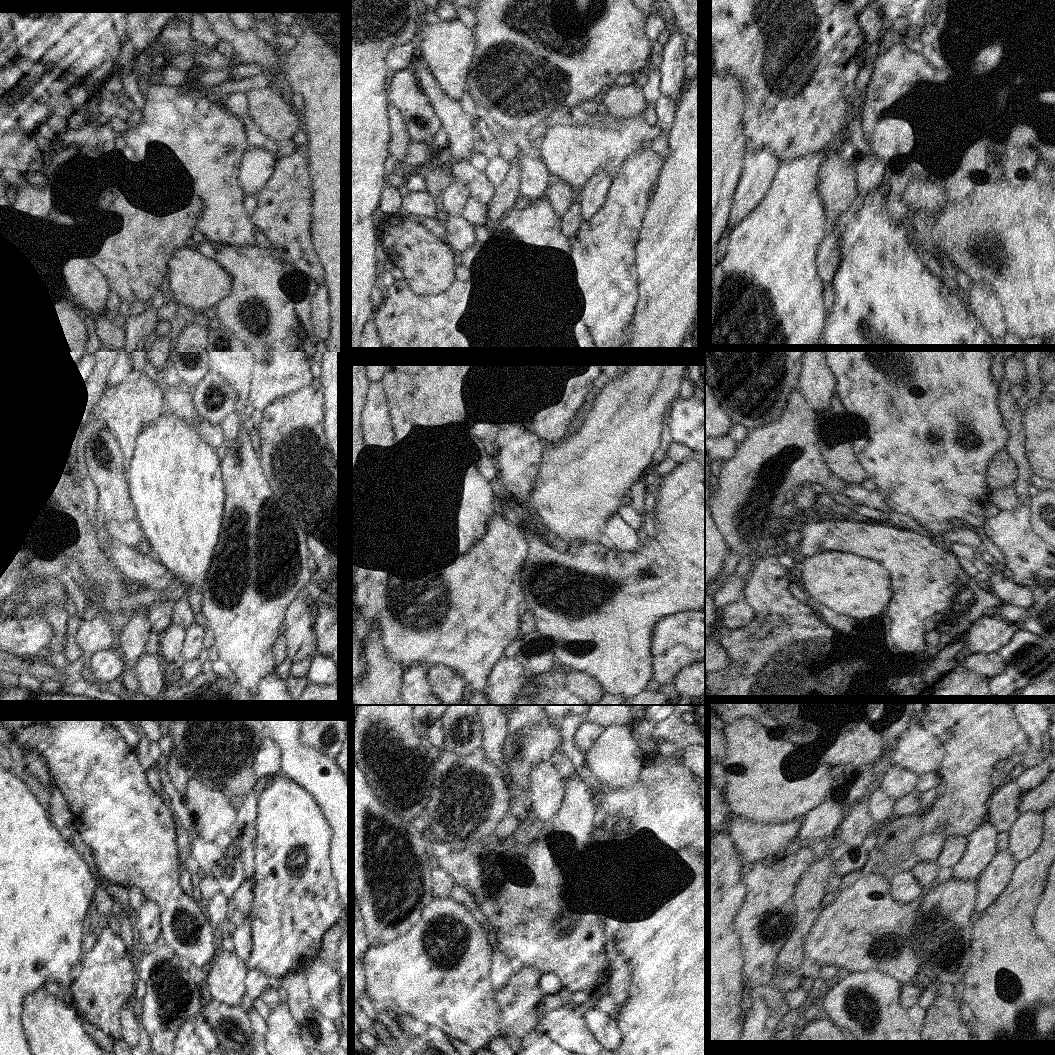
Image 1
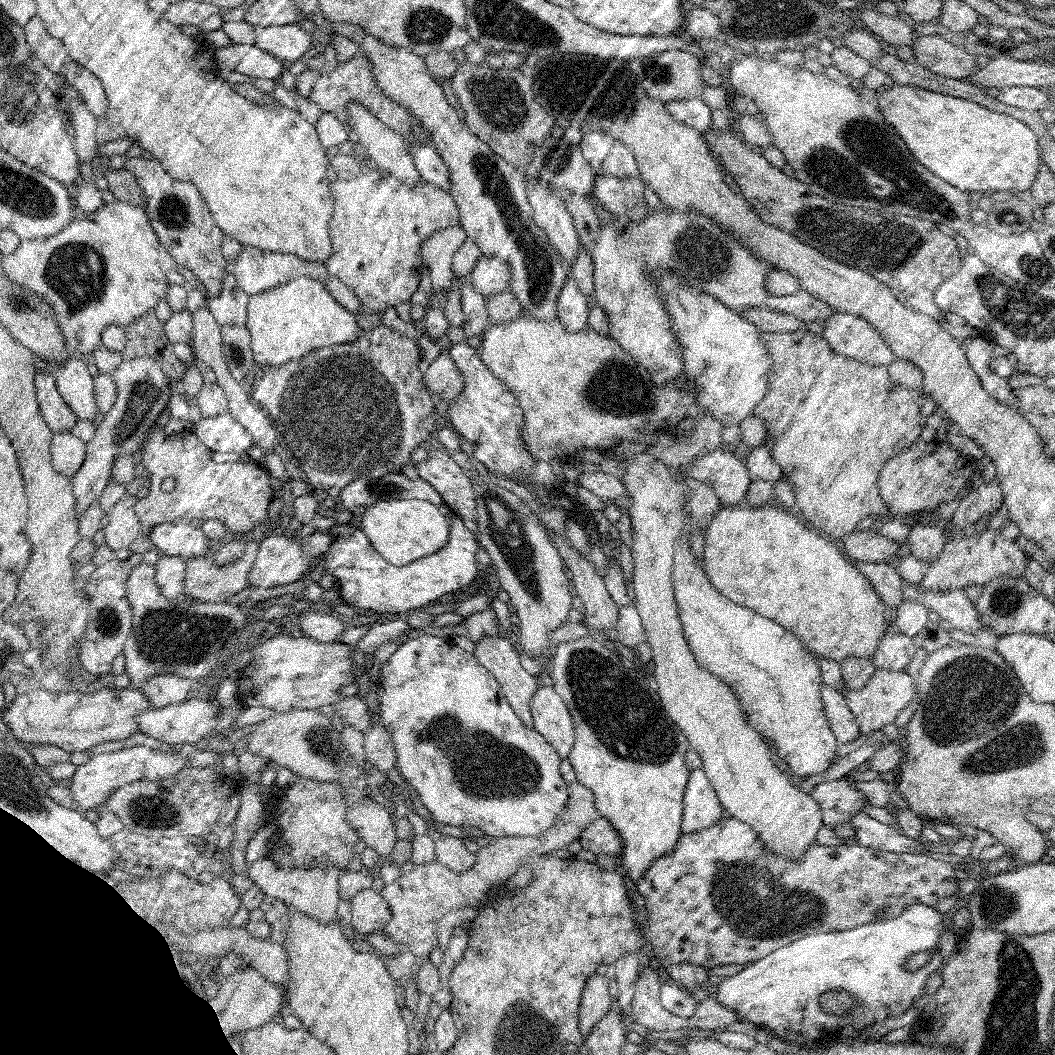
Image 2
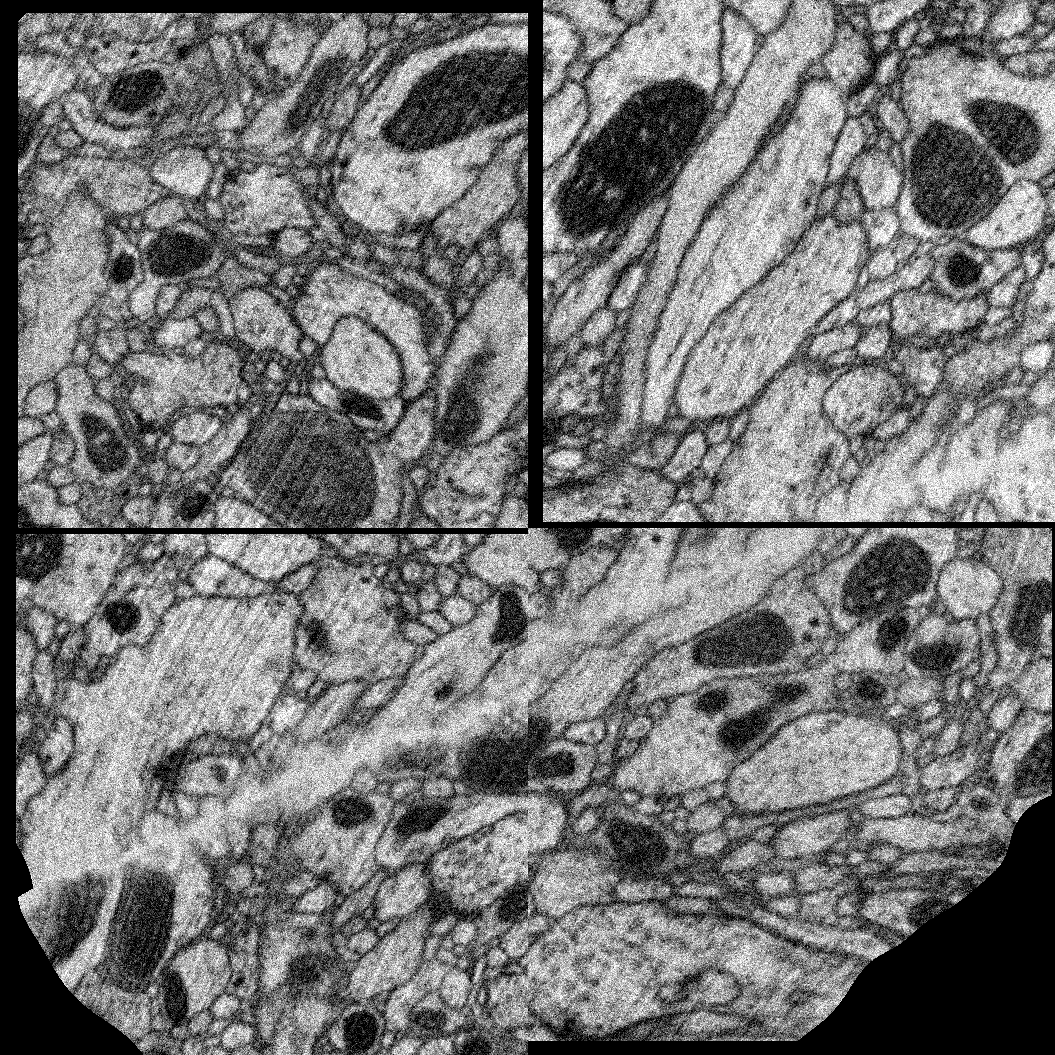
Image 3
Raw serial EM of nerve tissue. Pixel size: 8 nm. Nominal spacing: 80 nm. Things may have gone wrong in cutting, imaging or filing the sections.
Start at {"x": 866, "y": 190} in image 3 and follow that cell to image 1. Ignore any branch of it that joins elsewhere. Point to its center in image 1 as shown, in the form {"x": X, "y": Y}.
{"x": 572, "y": 153}

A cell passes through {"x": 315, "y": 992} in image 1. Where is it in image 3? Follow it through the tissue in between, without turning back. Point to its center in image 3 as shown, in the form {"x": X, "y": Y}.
{"x": 402, "y": 892}

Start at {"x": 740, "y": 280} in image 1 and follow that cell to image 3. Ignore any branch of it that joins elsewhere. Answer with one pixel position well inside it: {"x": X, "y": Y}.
{"x": 656, "y": 87}

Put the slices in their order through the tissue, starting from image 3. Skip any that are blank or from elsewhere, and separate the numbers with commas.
3, 2, 1

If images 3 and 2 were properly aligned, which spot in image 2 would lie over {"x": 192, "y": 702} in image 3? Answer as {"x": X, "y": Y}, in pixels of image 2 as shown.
{"x": 231, "y": 129}

